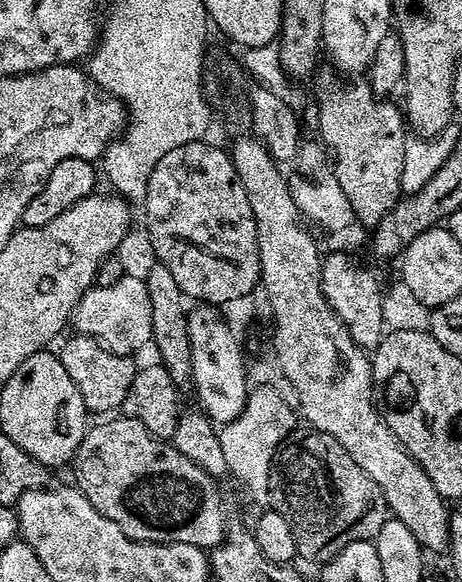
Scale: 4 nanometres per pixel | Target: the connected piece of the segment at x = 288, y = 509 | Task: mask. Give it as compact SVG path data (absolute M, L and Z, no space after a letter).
M310 428L307 434L295 433L286 439L274 454L268 472L268 506L280 512L288 520L292 540L298 549L297 557L306 562L325 564L353 542L371 541L385 524L388 511L386 501L378 485L344 452L344 448L332 436Z

